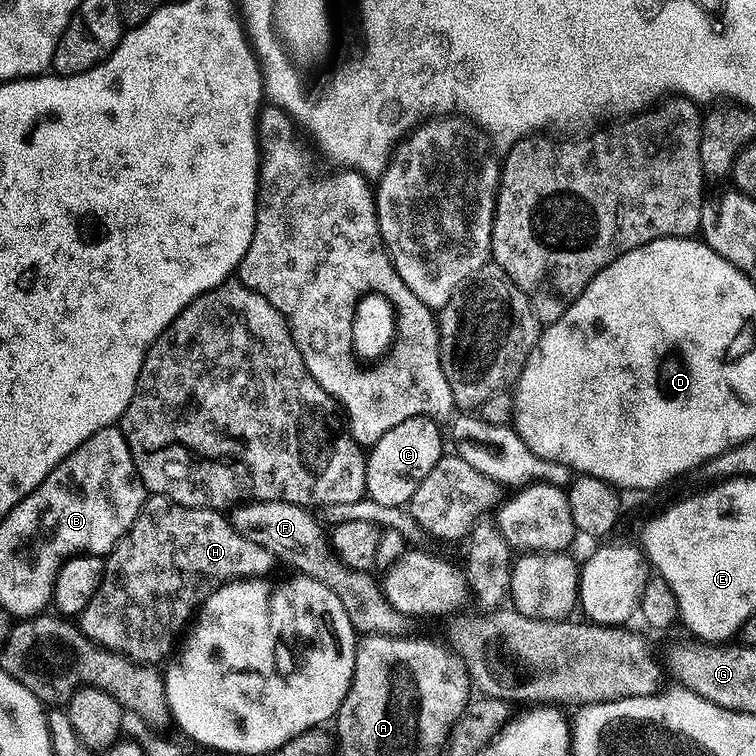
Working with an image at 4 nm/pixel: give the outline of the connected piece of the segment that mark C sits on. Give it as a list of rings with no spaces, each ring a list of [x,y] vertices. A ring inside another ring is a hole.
[[[415,416],[406,418],[406,422],[398,422],[398,426],[394,426],[394,430],[386,430],[386,434],[382,434],[382,438],[378,438],[378,442],[366,452],[364,486],[367,499],[378,502],[381,506],[404,508],[411,500],[414,490],[418,490],[422,478],[426,478],[426,474],[430,474],[430,470],[434,470],[434,466],[439,462],[441,456],[445,455],[446,448],[444,448],[443,438],[440,437],[440,428],[441,425],[435,420],[425,416]]]

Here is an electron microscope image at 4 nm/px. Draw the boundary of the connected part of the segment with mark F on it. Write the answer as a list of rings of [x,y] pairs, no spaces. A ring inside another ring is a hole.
[[[257,500],[255,502],[245,502],[235,505],[230,512],[230,523],[235,532],[242,534],[242,538],[246,538],[250,542],[262,546],[279,563],[281,560],[282,563],[289,564],[292,570],[295,570],[297,573],[312,576],[318,582],[322,582],[336,591],[357,633],[375,634],[378,636],[389,636],[399,633],[403,629],[400,627],[406,624],[406,617],[388,605],[381,587],[377,584],[377,581],[375,584],[371,580],[371,575],[368,572],[354,572],[344,568],[339,559],[334,557],[329,541],[326,539],[326,532],[320,529],[321,521],[319,519],[316,521],[312,516],[315,515],[300,504],[291,504],[290,502],[282,502],[281,500]]]

